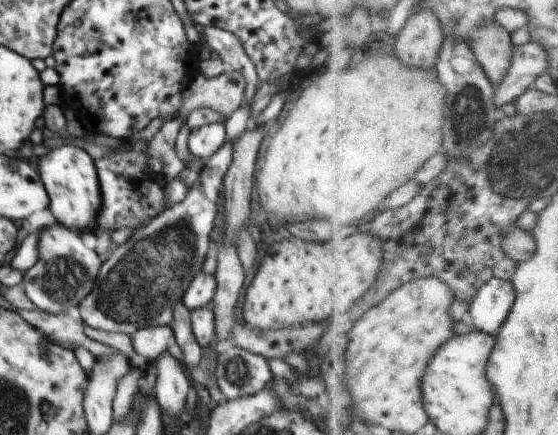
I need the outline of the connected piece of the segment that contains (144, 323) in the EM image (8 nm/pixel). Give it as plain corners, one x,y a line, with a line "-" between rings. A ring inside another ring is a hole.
226,140
225,144
203,164
197,183
189,188
182,202
167,207
152,221
138,227
126,244
118,246
110,258
101,265
94,288
85,300
76,308
85,325
111,333
126,333
132,337
139,329
168,326
173,319
173,309
182,301
190,282
203,272
203,265
210,246
210,233
215,227
218,215
220,192
223,179
232,164
233,144
235,140

